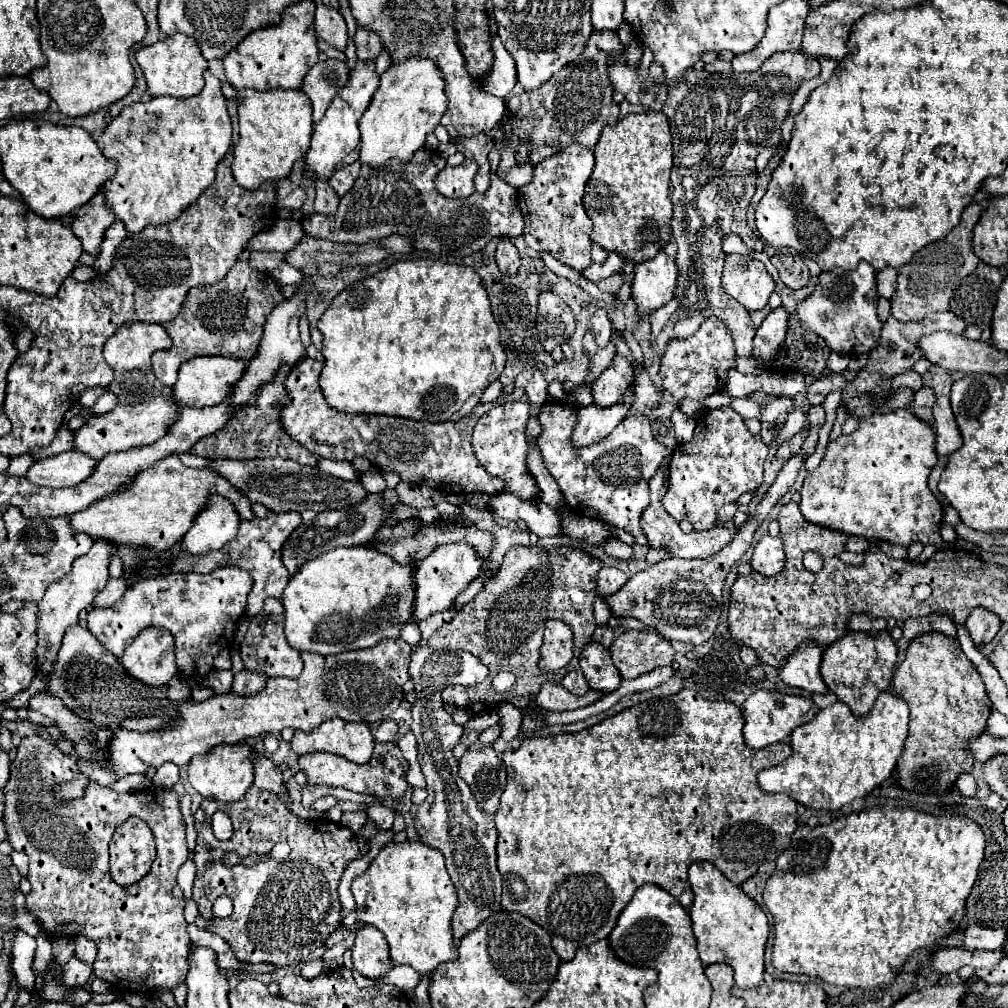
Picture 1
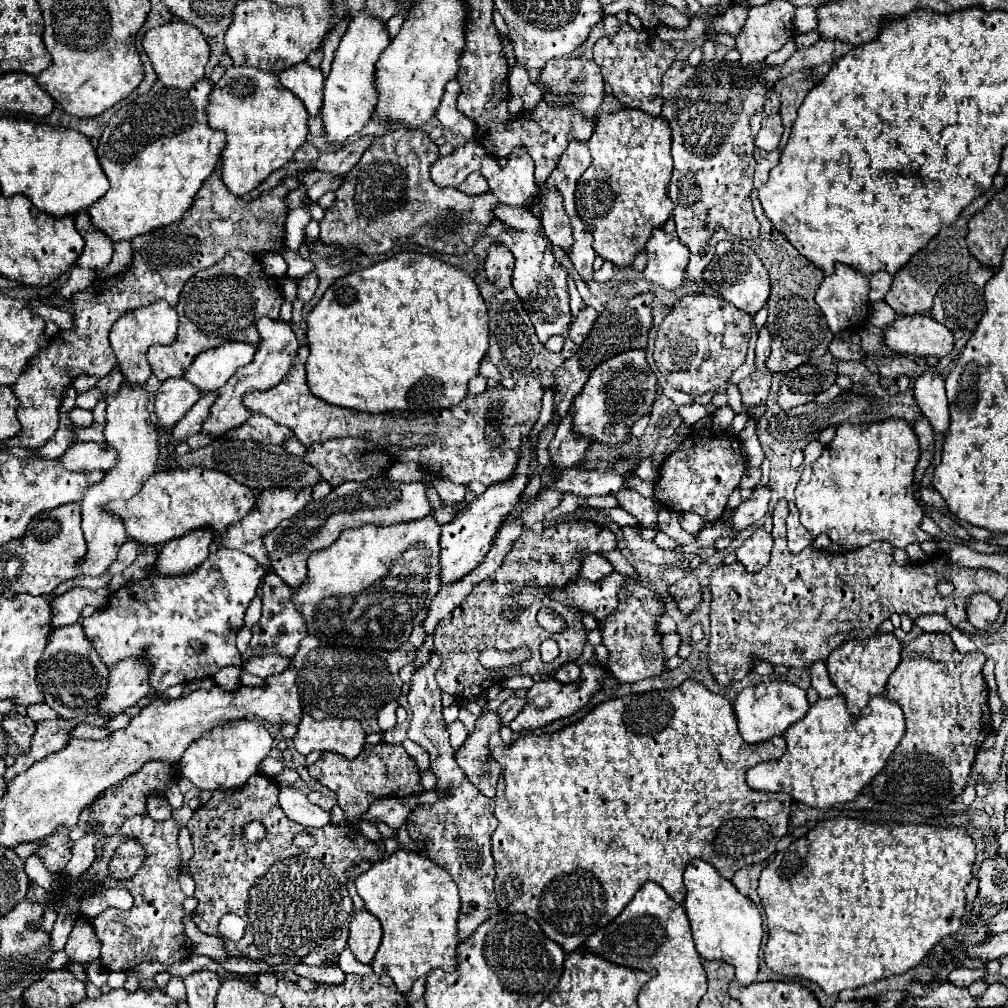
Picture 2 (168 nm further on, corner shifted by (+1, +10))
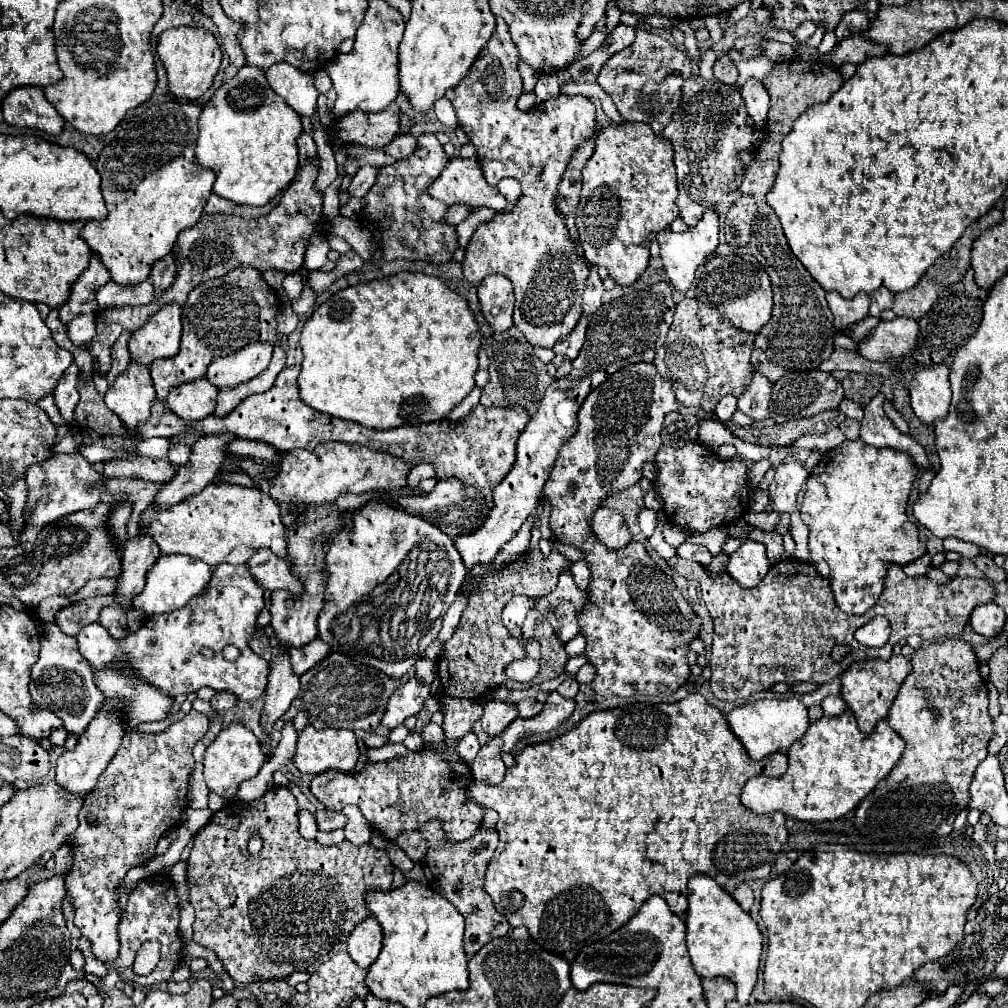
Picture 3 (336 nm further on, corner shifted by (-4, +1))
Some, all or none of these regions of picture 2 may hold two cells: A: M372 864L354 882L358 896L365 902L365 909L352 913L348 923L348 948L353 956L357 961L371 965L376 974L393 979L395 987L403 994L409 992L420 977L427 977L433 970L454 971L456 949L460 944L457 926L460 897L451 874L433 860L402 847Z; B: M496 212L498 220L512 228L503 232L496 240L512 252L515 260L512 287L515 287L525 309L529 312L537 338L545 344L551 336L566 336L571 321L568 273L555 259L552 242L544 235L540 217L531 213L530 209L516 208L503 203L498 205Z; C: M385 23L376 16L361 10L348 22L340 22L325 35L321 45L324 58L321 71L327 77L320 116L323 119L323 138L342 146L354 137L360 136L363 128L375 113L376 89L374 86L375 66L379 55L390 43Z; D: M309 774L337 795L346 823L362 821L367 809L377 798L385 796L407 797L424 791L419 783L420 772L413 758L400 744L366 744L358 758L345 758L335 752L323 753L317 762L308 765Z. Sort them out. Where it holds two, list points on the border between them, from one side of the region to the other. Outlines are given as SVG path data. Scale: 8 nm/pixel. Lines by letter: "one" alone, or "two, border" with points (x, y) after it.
A: two, border (364, 909), (376, 917), (382, 930), (380, 943), (370, 964)
B: two, border (512, 230), (528, 232), (543, 234)
C: two, border (347, 22), (347, 29), (334, 51), (327, 77)
D: one

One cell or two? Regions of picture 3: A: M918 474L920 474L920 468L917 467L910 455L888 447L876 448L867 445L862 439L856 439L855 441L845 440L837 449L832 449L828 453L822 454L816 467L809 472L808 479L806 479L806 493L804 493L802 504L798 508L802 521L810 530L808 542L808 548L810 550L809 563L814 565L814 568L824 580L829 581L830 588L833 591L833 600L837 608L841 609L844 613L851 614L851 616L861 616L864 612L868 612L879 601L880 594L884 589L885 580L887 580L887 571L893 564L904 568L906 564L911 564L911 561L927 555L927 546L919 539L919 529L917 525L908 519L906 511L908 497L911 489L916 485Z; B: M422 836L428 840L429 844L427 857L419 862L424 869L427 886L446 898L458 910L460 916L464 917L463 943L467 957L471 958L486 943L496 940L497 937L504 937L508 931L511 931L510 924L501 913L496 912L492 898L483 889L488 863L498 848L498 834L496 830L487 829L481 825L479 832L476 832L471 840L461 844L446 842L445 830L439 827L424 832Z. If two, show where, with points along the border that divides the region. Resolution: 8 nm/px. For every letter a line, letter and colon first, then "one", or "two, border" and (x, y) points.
A: one
B: one

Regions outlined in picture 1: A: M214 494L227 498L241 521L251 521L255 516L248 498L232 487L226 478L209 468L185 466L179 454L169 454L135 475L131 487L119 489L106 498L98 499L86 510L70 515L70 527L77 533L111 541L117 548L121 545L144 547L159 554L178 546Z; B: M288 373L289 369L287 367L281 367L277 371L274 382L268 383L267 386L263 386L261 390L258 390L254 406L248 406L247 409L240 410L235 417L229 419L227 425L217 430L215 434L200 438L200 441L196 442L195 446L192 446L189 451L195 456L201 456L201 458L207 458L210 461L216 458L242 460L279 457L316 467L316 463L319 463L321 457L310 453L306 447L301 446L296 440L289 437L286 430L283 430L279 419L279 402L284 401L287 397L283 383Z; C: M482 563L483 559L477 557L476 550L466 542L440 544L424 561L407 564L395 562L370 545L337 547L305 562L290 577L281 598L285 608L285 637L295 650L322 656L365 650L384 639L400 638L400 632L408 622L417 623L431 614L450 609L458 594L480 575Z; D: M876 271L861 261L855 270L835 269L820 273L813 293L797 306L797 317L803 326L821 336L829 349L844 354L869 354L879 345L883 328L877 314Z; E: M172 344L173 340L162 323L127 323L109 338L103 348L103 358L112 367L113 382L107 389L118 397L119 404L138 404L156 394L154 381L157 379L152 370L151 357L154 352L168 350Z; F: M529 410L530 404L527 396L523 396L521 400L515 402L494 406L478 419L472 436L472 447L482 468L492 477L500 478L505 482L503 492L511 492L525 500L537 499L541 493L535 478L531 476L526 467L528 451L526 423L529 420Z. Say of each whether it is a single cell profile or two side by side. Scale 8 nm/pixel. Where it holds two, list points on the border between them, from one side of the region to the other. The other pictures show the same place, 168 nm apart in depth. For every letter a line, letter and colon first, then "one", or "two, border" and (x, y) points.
A: one
B: one
C: two, border (418, 563), (412, 571), (412, 580), (415, 586), (415, 598), (412, 603), (412, 621)
D: one
E: one
F: one

